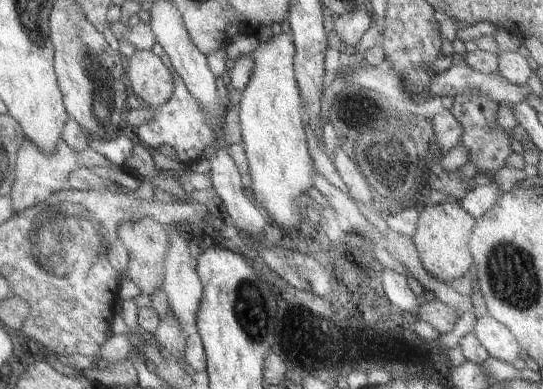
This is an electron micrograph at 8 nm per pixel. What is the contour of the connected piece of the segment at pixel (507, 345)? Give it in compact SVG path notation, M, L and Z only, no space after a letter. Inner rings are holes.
M479 317L472 331L491 357L512 364L516 358L523 356L523 350L513 333L494 318Z

